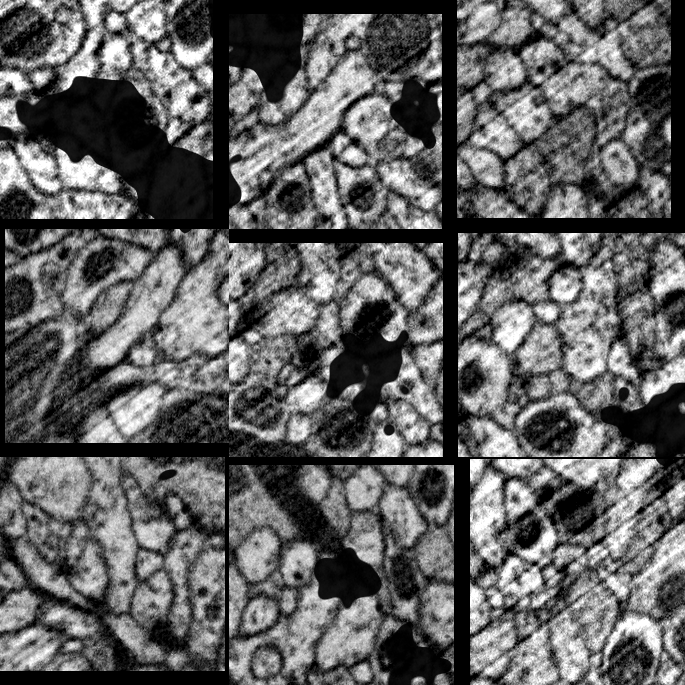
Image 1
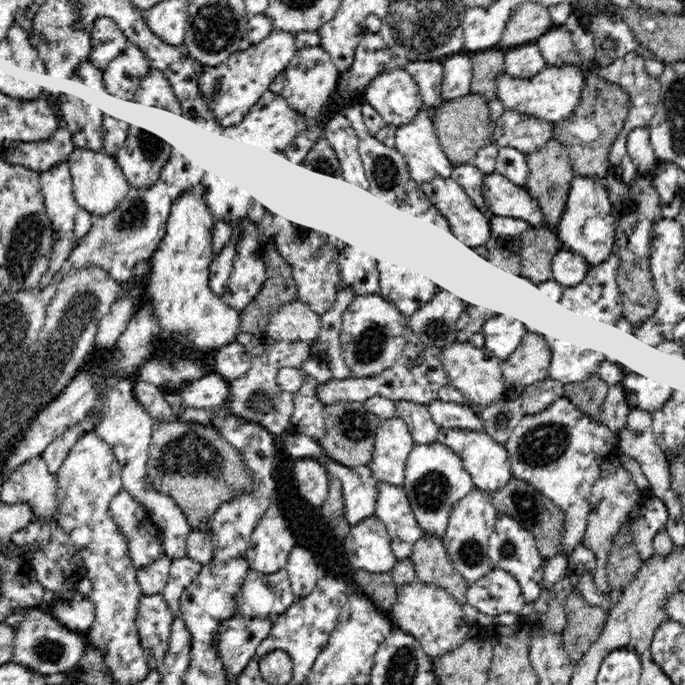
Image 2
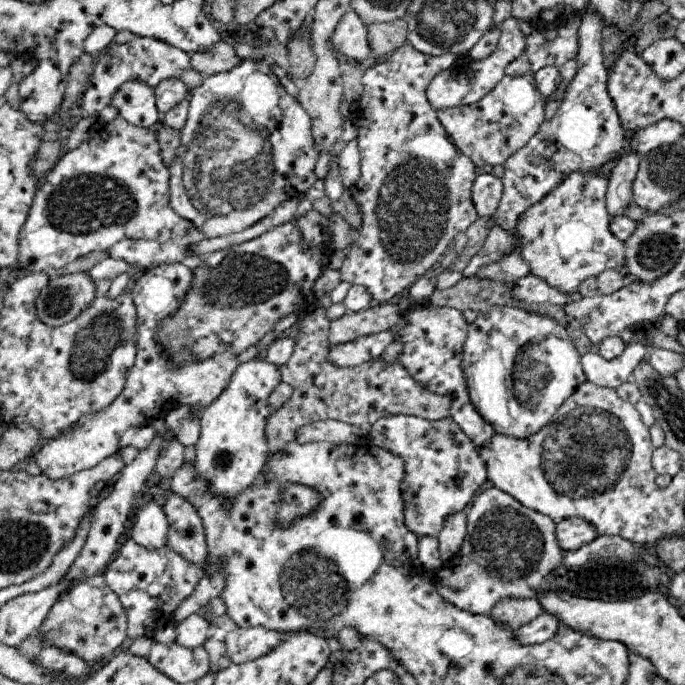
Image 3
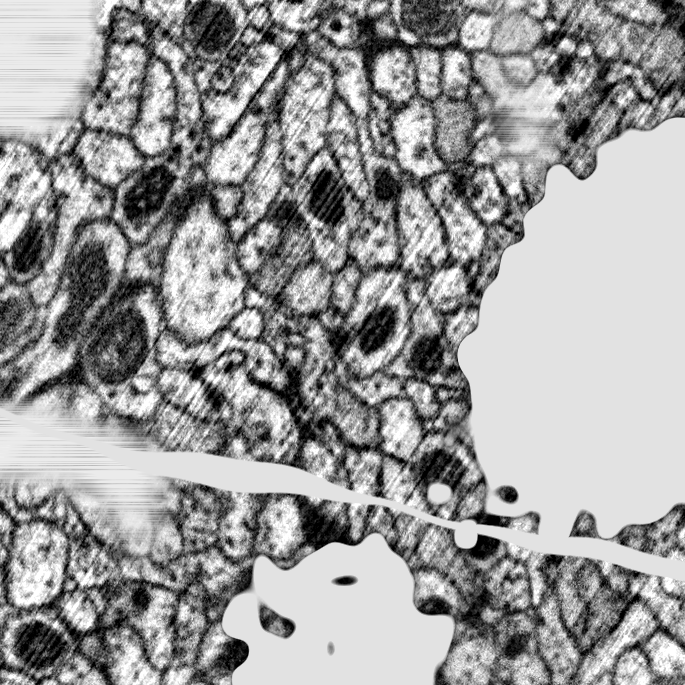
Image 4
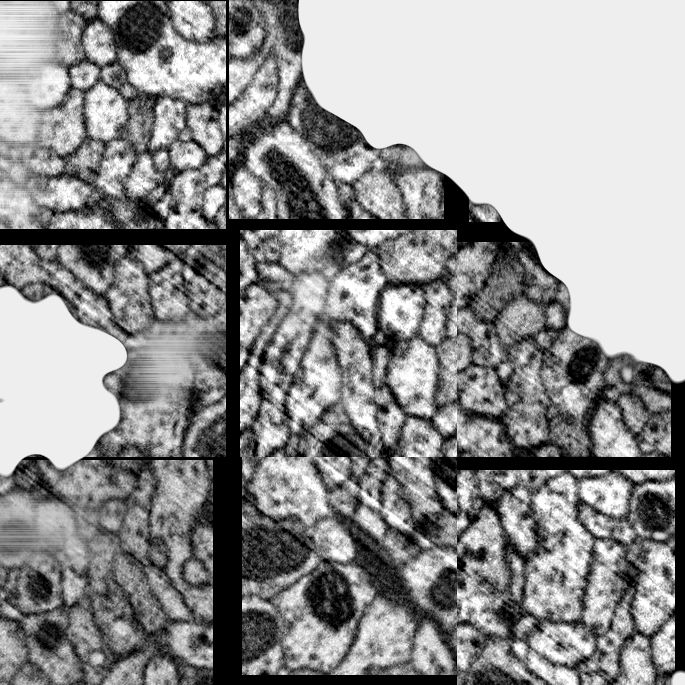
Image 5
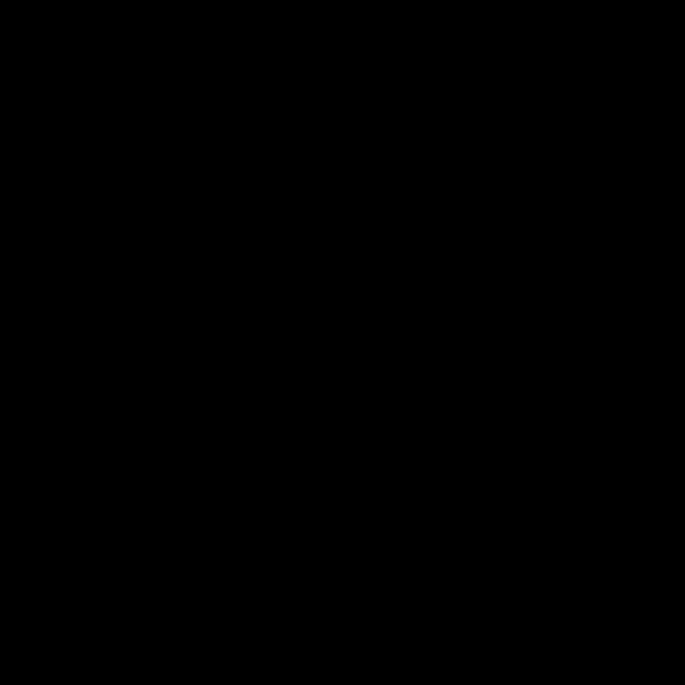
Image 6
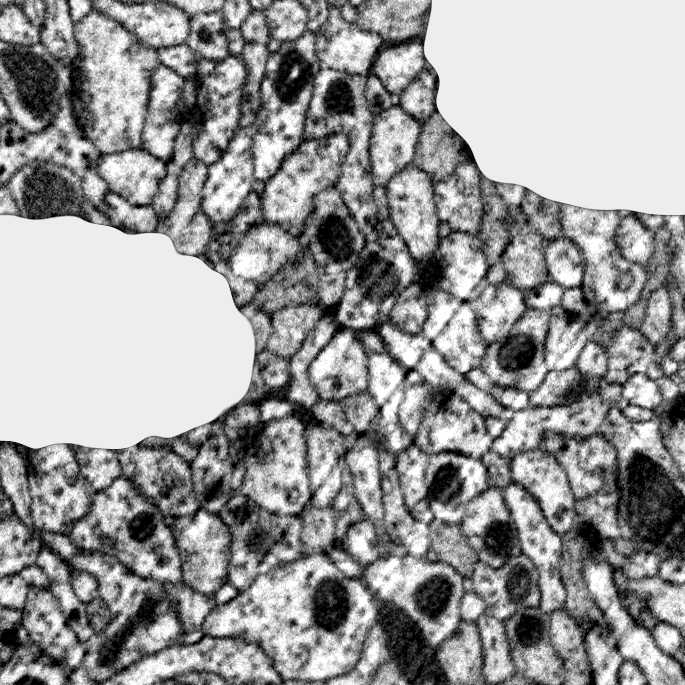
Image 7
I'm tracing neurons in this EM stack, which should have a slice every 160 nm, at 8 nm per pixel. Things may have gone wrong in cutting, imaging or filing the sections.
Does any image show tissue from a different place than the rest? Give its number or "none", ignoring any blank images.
3

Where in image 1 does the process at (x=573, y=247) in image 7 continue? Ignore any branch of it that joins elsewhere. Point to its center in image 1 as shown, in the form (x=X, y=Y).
(x=566, y=285)

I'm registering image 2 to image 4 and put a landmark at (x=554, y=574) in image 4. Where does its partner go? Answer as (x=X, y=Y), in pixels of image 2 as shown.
(x=548, y=585)

